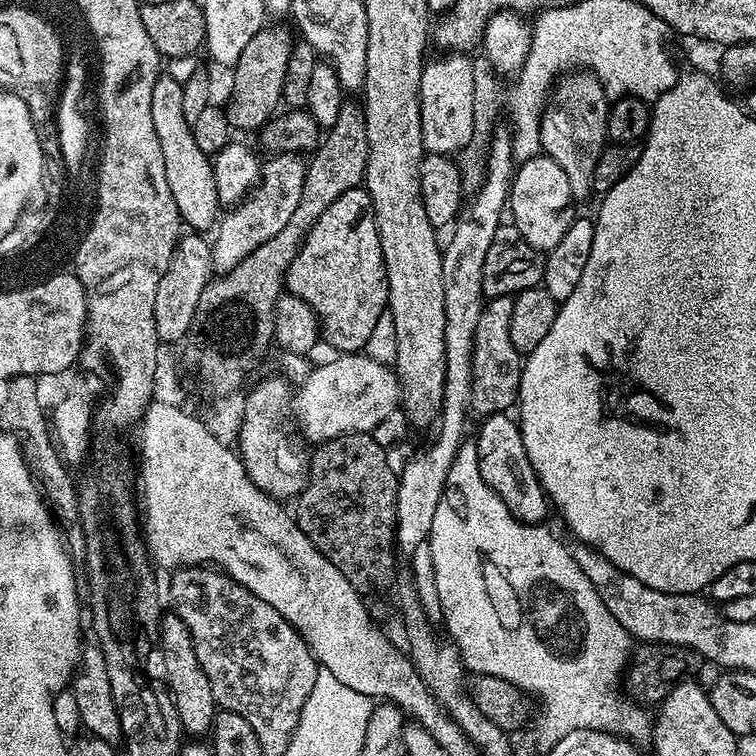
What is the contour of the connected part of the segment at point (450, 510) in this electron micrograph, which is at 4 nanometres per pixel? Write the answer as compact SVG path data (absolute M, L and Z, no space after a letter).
M465 442L460 445L458 454L454 458L454 466L450 466L446 486L442 498L438 502L438 510L434 510L434 526L430 530L426 541L426 552L432 555L432 580L436 583L436 600L440 603L440 612L444 615L444 624L448 627L447 635L451 638L456 648L460 651L460 656L464 659L465 669L469 673L479 674L482 676L493 676L502 678L514 686L518 686L524 692L531 694L538 703L538 709L532 720L531 735L544 736L544 732L565 732L565 734L574 733L580 729L594 729L599 732L614 733L616 736L622 736L625 740L633 742L647 741L650 736L650 718L646 716L646 711L641 705L629 702L618 690L618 682L622 680L627 663L632 653L632 637L621 626L617 620L610 614L598 596L598 590L590 584L590 578L582 574L582 566L574 562L569 545L563 544L562 541L556 540L556 536L550 529L544 528L543 523L527 524L514 514L494 494L486 482L482 482L482 474L478 470L478 454L476 445L472 442Z

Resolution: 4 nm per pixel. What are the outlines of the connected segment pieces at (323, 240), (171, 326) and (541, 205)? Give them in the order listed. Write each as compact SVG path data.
M367 187L346 190L346 194L334 198L334 202L330 202L330 206L322 210L322 218L318 218L315 226L308 231L294 262L290 262L284 282L291 295L302 298L302 302L306 302L310 310L314 310L320 320L323 343L337 348L335 351L340 354L356 354L364 349L370 334L374 334L374 326L385 319L388 306L388 275L382 258L382 242L374 206Z
M200 234L181 235L172 252L170 266L166 274L162 274L162 282L158 282L158 295L154 298L154 326L158 330L158 338L165 345L187 337L194 322L194 310L198 310L198 298L202 298L202 290L206 290L214 275L212 245L204 239Z
M541 154L523 161L515 169L510 193L510 220L516 225L522 238L530 242L530 246L545 254L554 246L558 246L562 234L566 234L573 222L572 207L574 201L570 181L566 179L562 166L554 162L554 158Z

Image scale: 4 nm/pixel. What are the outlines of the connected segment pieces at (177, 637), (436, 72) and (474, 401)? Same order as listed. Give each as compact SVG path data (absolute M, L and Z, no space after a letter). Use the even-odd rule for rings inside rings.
M164 614L160 617L160 642L159 651L162 653L162 664L164 660L164 672L162 679L168 683L168 690L172 694L172 701L178 710L178 718L180 719L181 729L185 733L188 732L189 737L204 738L211 733L212 724L216 720L218 705L214 698L214 690L210 690L210 678L206 678L206 674L202 670L202 662L198 662L198 654L194 654L194 638L190 634L190 630L186 626L186 622L182 622L182 618L178 618L175 614Z
M464 54L451 57L452 64L429 63L420 83L420 117L425 153L437 152L443 156L456 154L472 140L476 123L476 68Z
M493 296L485 303L478 318L478 330L474 330L472 389L468 403L473 417L483 418L496 412L507 413L508 407L517 403L520 394L522 353L514 350L514 342L510 342L510 314L513 310L513 297Z

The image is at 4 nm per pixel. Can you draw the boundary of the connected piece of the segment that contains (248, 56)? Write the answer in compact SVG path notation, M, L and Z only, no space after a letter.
M265 26L254 38L250 38L246 50L231 69L232 108L230 107L231 127L238 133L263 129L277 115L284 99L286 66L290 62L294 37L284 28Z

